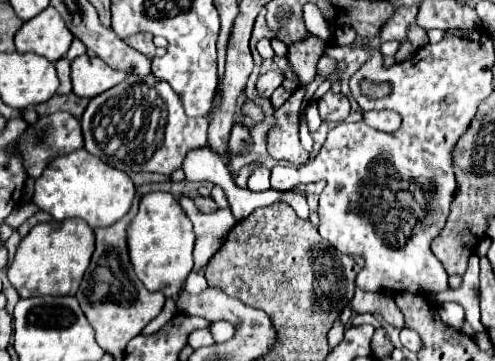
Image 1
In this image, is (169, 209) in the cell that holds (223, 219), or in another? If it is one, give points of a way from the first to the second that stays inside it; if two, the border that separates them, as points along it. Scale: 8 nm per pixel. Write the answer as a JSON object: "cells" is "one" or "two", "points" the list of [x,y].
{"cells":"two","points":[[179,200],[181,207],[187,214],[188,220],[191,220],[192,228],[196,237],[194,242],[194,250],[192,250],[194,259],[194,270]]}

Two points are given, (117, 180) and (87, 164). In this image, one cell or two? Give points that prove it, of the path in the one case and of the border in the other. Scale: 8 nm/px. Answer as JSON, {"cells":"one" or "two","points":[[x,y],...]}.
{"cells":"one","points":[[101,180]]}

